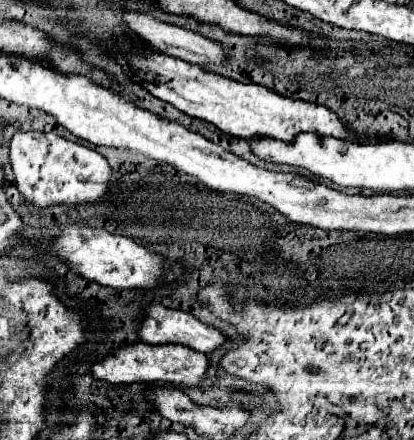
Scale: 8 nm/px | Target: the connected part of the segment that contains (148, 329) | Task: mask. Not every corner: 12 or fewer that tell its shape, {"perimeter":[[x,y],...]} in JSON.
{"perimeter":[[146,308],[146,344],[184,344],[210,354],[228,336],[188,312]]}

